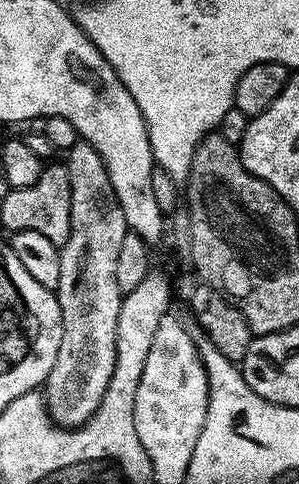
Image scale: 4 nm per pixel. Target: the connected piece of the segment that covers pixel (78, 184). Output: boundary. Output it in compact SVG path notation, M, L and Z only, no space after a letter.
M81 139L66 150L65 156L71 188L71 234L59 250L61 279L57 296L63 334L61 347L57 347L57 363L53 363L53 371L49 371L45 382L45 400L47 413L60 429L76 429L97 411L113 375L117 317L123 302L117 287L117 255L121 239L129 230L101 155Z

